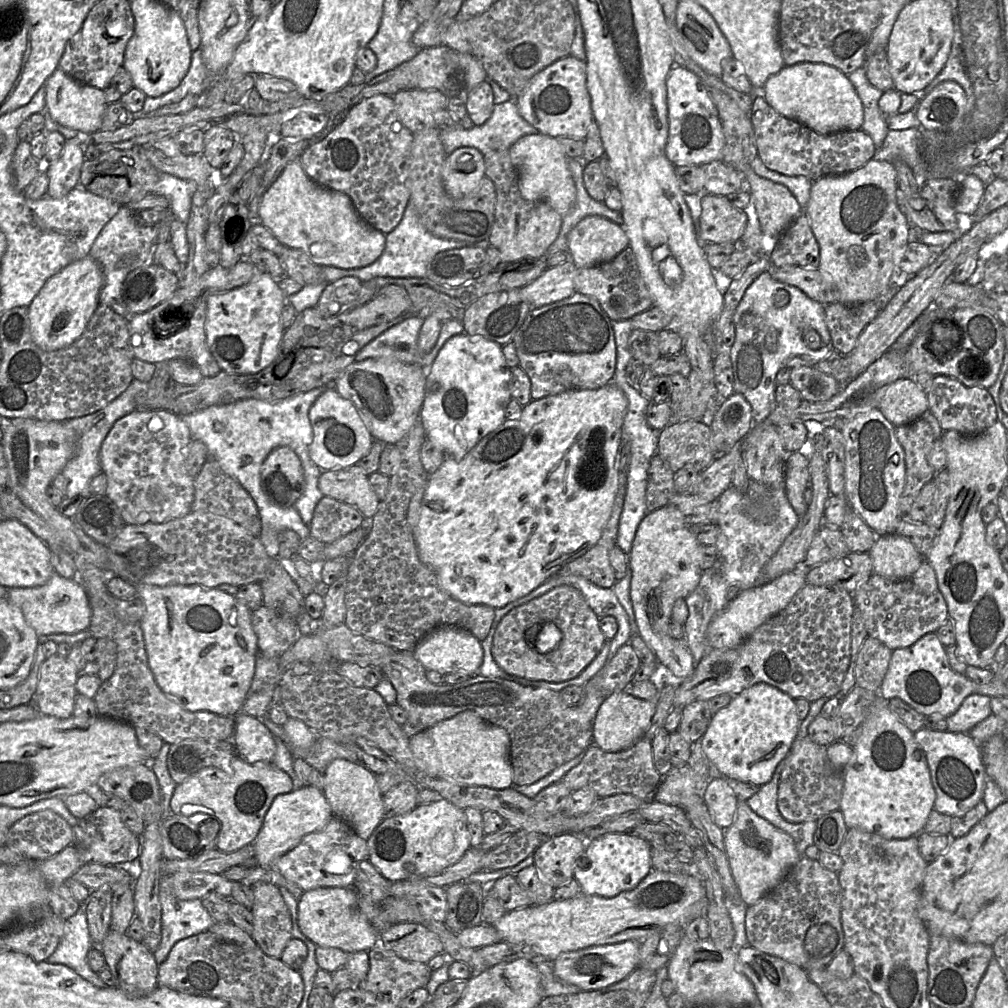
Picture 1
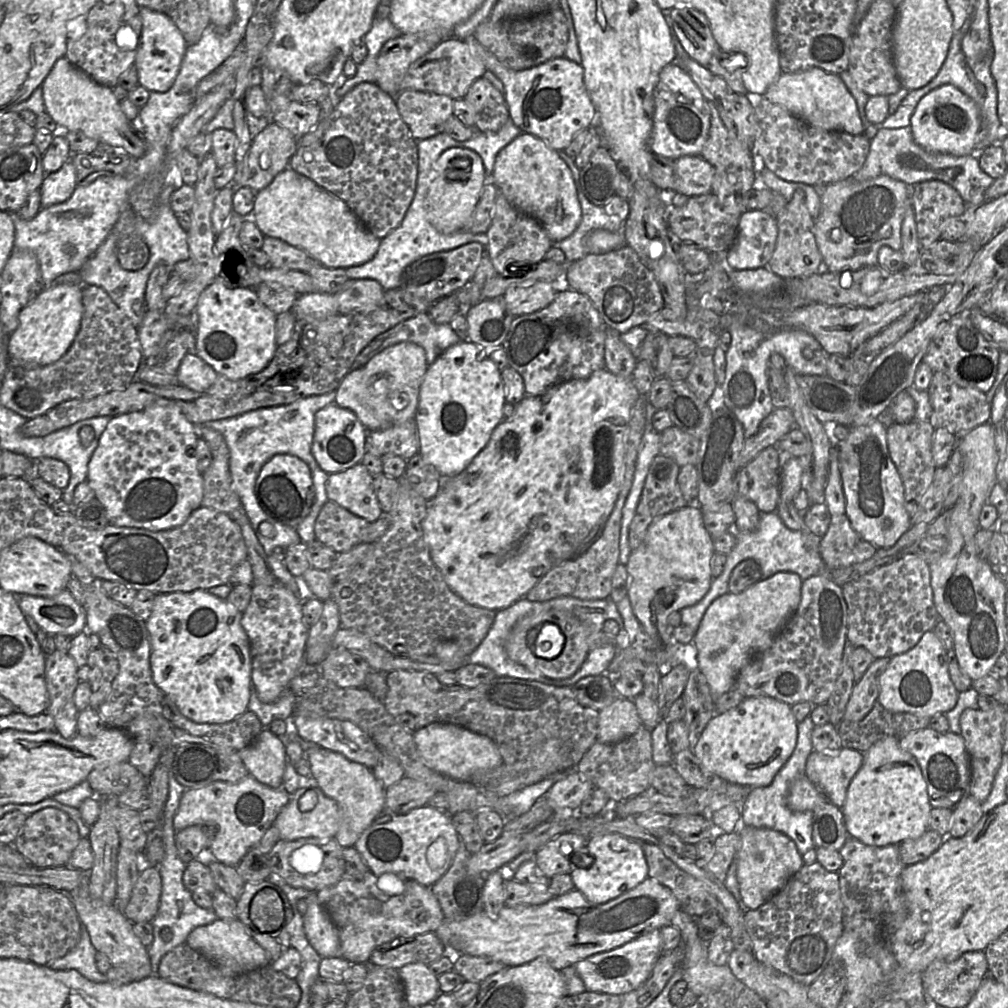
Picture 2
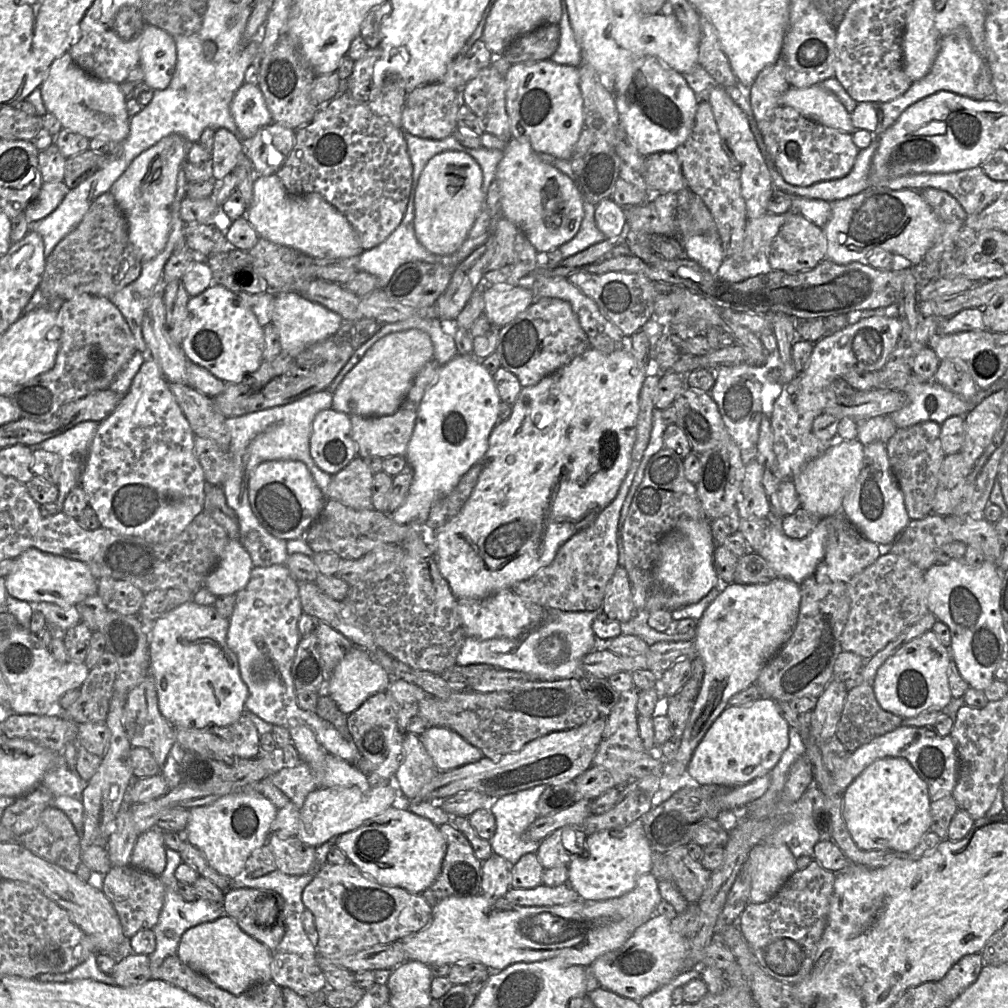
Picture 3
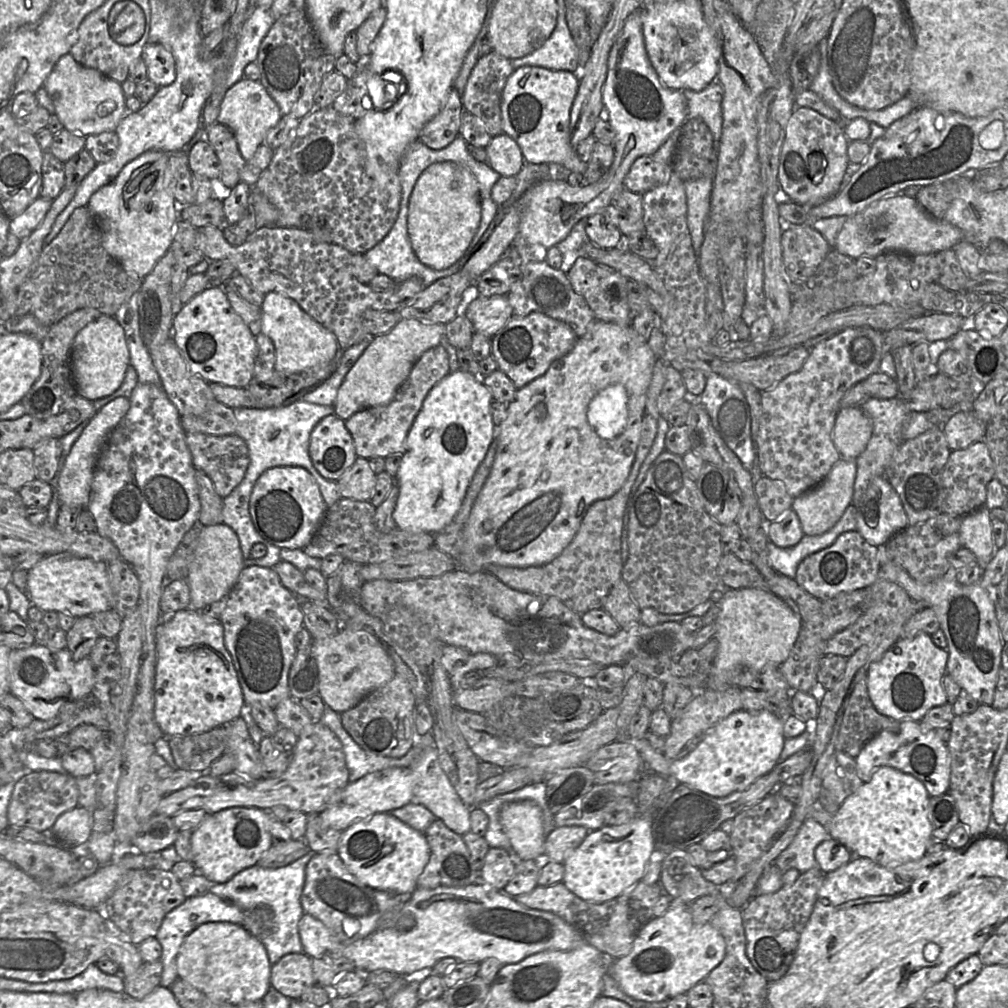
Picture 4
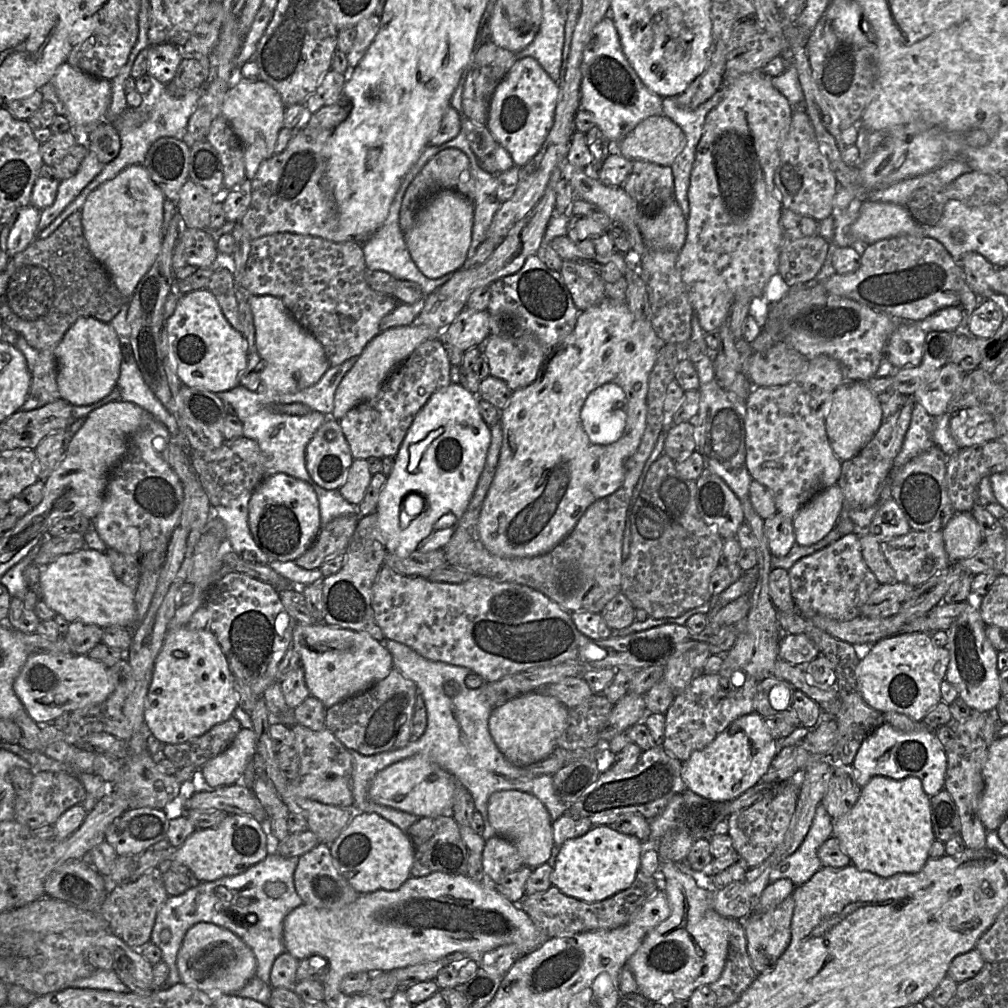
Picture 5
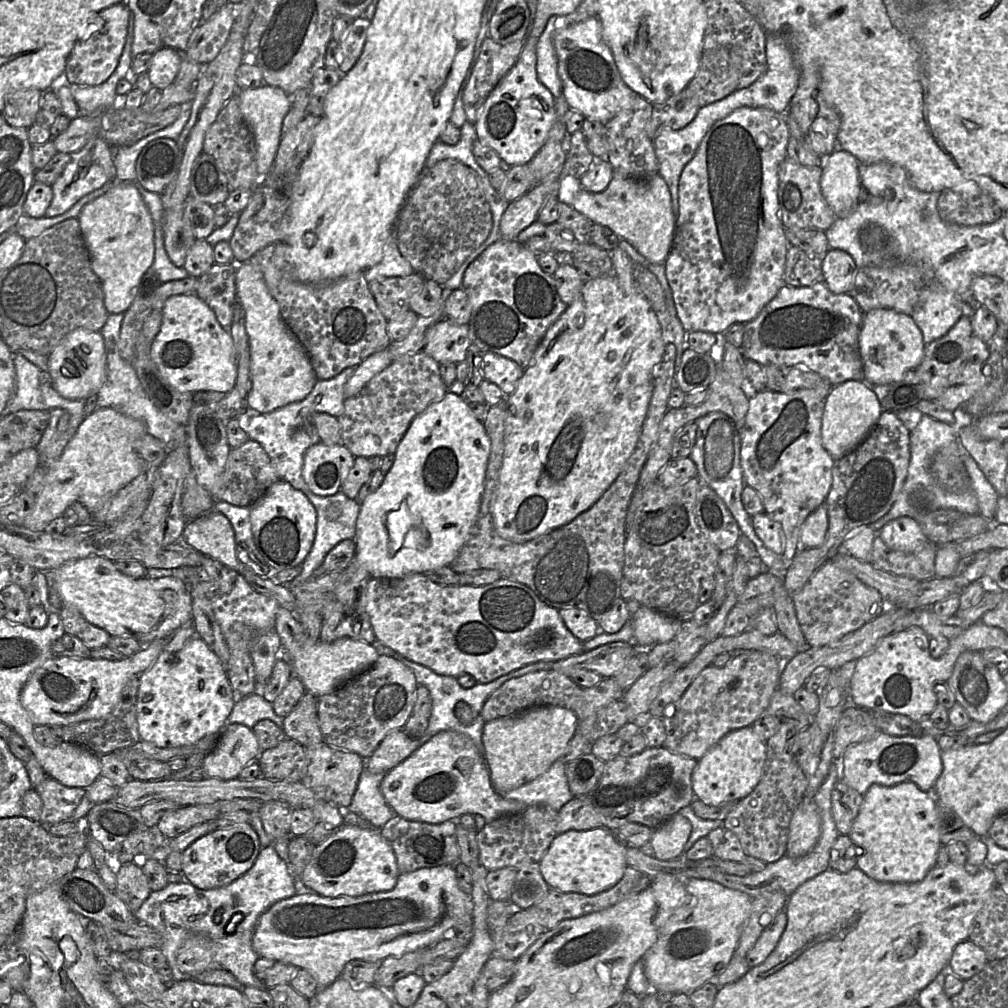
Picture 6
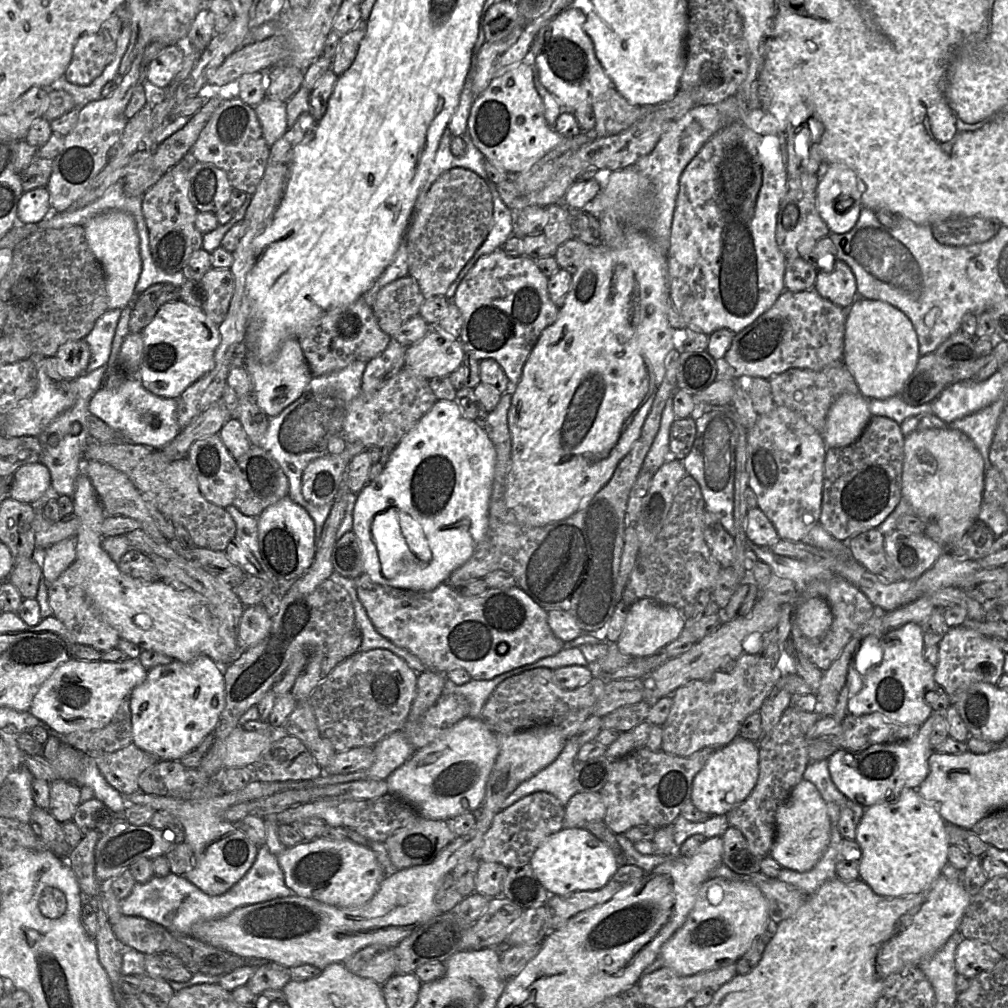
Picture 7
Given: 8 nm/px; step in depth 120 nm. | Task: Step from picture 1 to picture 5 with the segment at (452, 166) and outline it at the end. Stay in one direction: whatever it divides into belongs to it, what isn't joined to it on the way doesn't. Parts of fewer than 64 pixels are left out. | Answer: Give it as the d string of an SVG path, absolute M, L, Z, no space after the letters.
M440 189L429 194L420 204L409 230L404 238L409 253L418 269L428 278L440 278L461 269L467 259L474 226L474 203L465 196L450 189Z

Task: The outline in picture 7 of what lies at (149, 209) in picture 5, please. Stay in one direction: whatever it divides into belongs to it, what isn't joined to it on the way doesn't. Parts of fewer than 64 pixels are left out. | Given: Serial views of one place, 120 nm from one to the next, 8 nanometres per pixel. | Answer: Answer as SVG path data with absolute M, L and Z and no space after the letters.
M123 212L103 213L89 220L84 230L89 248L105 273L108 309L123 309L132 305L142 269L140 238L134 219Z

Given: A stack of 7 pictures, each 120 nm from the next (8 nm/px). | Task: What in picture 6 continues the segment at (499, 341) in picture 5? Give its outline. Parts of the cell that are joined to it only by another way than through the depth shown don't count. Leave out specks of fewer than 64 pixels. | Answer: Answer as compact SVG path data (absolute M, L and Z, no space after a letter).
M493 352L483 353L484 379L495 383L506 395L510 395L516 388L519 379L524 374L522 368L515 361Z

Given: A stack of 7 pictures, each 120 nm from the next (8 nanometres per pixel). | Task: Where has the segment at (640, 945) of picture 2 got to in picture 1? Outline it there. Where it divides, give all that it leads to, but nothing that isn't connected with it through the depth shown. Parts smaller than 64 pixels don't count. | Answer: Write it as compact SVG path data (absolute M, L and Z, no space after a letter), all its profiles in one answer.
M633 940L568 951L552 961L553 970L560 980L582 991L600 990L622 981L635 970L639 963L639 951L640 944Z

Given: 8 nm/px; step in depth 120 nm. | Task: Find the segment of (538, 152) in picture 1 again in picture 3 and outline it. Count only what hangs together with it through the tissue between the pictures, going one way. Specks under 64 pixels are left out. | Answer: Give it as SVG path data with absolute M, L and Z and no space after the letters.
M511 138L498 164L495 180L502 195L502 215L518 226L542 255L570 241L584 218L583 197L577 184L544 162L529 142Z

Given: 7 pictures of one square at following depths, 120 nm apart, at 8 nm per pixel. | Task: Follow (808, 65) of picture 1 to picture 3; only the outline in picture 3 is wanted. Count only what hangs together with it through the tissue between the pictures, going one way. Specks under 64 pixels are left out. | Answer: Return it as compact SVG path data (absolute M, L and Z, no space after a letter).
M818 84L801 89L790 87L781 98L781 106L792 107L827 127L850 134L856 130L844 105L833 93Z

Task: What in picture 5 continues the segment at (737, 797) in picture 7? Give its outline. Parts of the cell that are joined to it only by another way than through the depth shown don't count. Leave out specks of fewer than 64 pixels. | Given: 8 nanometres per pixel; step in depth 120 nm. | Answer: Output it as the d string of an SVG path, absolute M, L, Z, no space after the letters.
M754 712L732 721L715 739L682 762L681 776L687 789L714 802L729 802L756 785L777 755L777 741L769 733L764 717Z

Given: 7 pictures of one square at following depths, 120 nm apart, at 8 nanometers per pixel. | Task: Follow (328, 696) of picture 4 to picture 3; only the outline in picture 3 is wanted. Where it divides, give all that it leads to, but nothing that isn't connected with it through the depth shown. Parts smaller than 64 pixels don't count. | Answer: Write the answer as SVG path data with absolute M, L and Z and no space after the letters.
M354 646L335 667L328 684L329 696L341 712L349 715L358 710L371 696L385 692L392 678L382 666L372 660L369 652Z

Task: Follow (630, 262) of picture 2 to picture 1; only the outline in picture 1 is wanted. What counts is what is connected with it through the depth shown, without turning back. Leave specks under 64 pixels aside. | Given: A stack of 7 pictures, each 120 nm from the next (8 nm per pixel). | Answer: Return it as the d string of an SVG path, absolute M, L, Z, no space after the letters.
M630 246L609 262L588 268L577 268L574 287L576 292L594 297L612 321L631 319L653 306L652 297Z

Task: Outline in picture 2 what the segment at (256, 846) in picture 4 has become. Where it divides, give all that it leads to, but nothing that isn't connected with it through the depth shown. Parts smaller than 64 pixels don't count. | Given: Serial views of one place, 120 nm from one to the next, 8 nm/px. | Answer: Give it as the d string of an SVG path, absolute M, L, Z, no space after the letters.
M251 775L235 783L215 781L198 789L186 788L174 816L173 826L175 831L193 825L208 827L212 830L208 849L210 857L226 866L235 867L273 825L291 796L283 785L271 788Z

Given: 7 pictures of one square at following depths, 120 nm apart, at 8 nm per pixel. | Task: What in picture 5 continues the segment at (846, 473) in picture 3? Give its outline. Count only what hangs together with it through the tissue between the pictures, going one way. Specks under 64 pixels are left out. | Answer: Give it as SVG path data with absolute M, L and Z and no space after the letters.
M838 484L815 495L793 518L796 544L811 546L833 530L844 507L844 496Z

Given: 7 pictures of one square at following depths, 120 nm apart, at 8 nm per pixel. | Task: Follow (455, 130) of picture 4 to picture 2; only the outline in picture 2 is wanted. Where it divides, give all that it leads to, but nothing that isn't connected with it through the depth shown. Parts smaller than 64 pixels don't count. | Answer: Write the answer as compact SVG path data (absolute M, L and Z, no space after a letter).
M410 89L401 91L395 99L415 140L444 132L445 123L454 115L454 99L447 95Z

